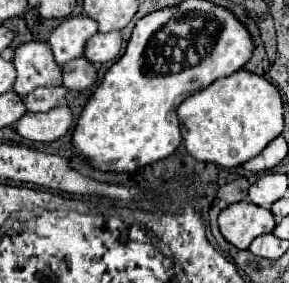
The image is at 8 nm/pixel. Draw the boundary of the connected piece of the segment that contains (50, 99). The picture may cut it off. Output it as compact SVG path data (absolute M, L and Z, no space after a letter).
M56 86L56 88L36 88L28 96L24 96L22 102L24 102L24 106L30 112L48 112L50 108L62 104L66 92L68 90L64 86Z

